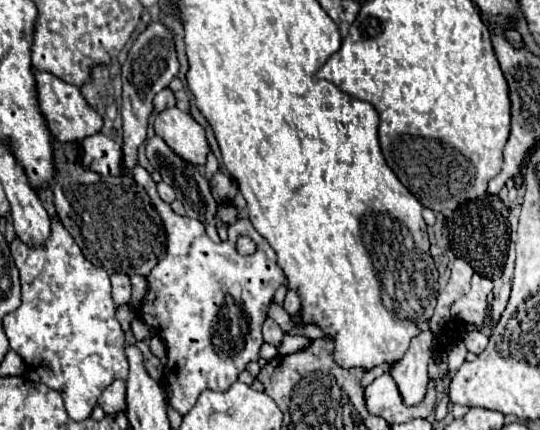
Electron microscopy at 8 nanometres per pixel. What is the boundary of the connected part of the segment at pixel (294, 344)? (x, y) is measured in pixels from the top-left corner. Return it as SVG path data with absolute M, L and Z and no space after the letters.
M285 334L283 336L283 340L277 344L277 352L281 354L281 356L287 356L287 354L293 354L293 352L299 352L299 350L303 350L303 348L307 348L311 344L311 340L309 338L305 338L305 336L291 336L291 334Z

